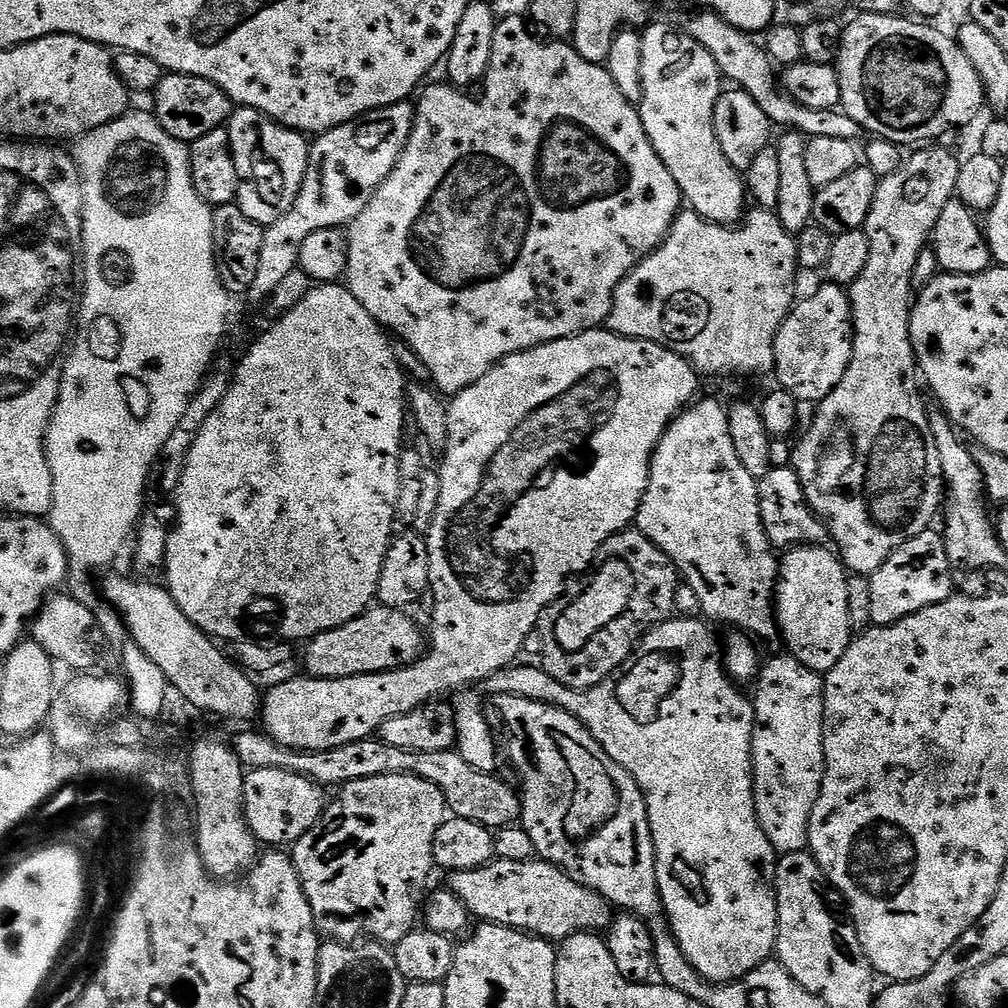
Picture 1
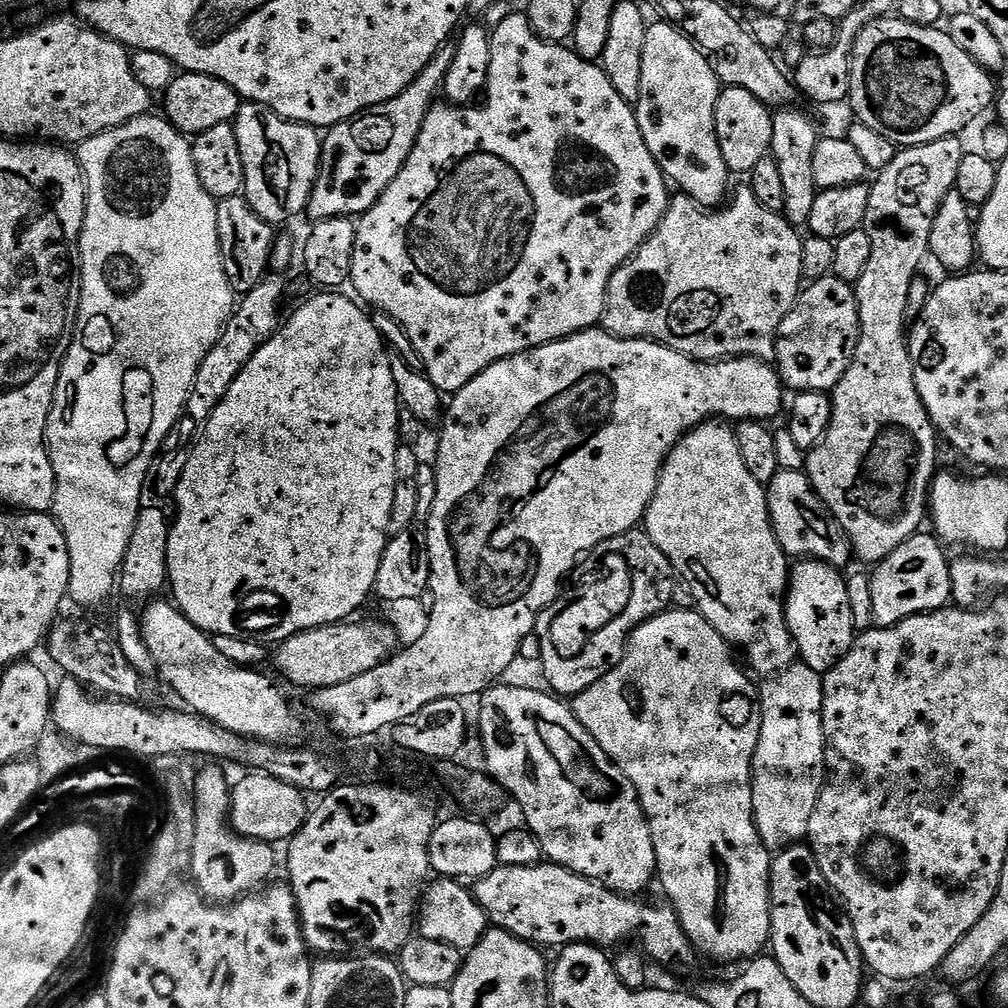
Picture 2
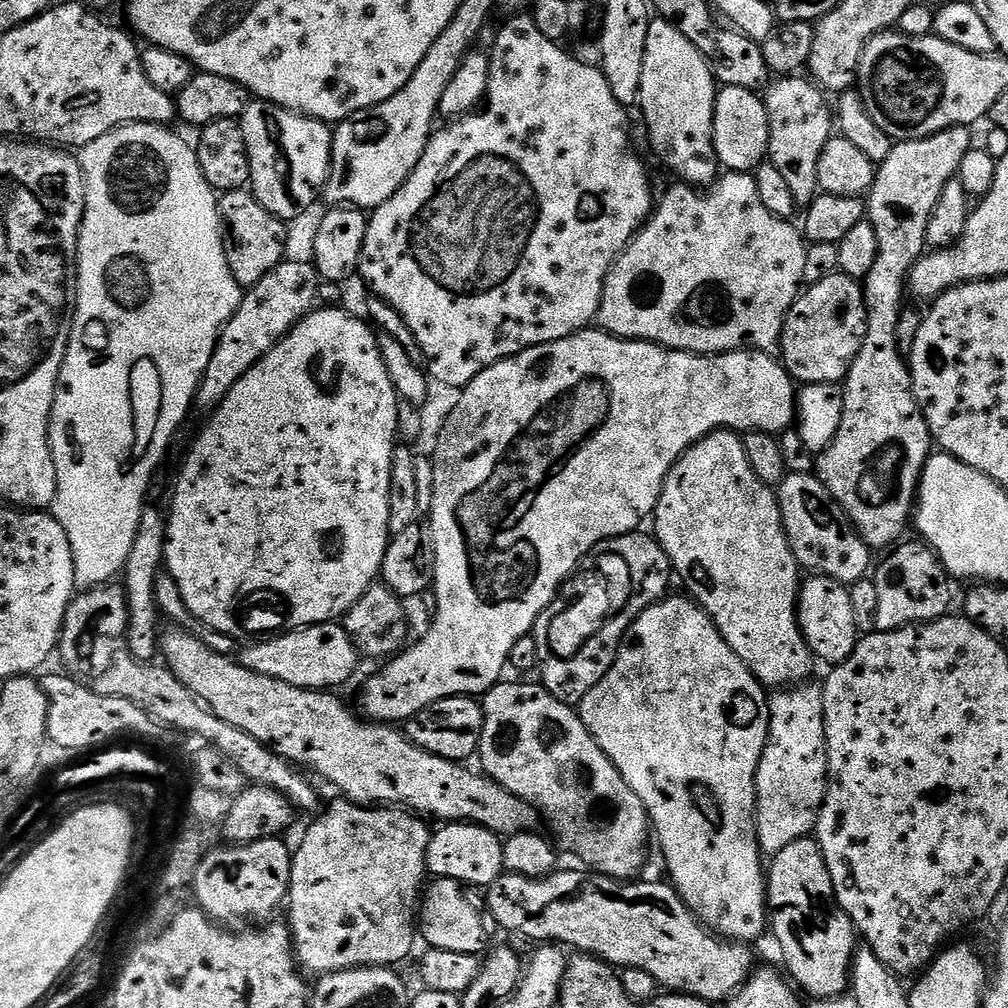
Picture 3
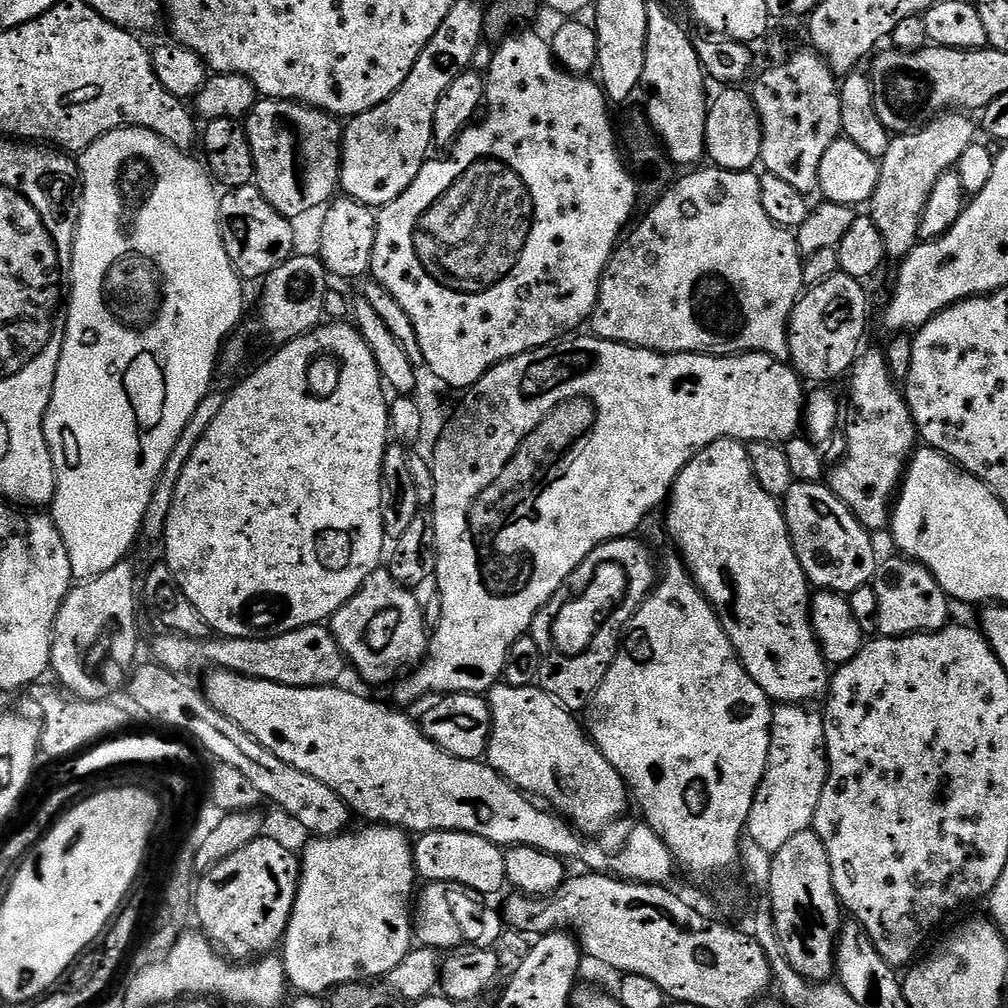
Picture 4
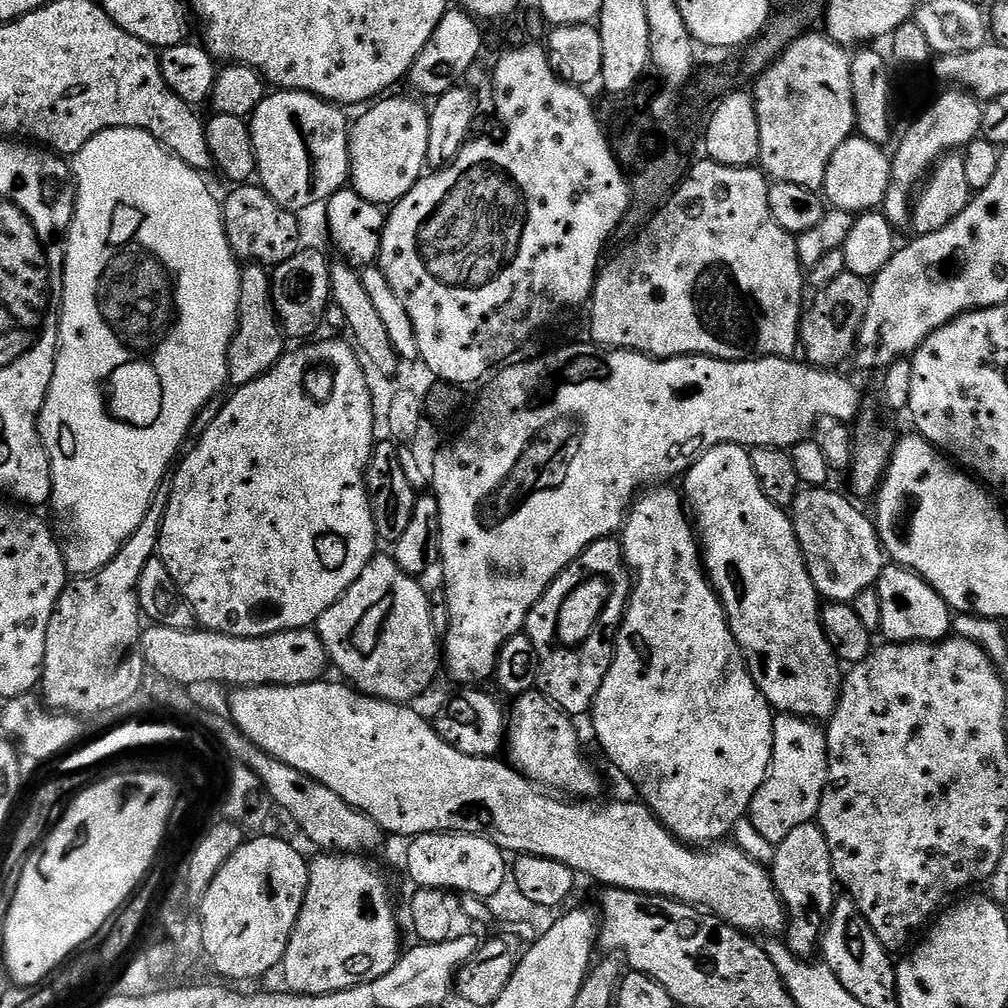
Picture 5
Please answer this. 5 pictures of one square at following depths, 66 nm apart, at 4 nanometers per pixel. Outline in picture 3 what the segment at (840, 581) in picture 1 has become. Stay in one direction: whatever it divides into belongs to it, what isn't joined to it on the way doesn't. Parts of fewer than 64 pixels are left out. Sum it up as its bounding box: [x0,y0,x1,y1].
[796,574,858,666]

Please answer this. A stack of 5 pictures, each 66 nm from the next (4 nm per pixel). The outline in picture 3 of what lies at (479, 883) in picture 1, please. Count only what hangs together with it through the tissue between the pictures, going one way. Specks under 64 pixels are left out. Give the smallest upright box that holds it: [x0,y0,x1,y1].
[486,870,754,1002]

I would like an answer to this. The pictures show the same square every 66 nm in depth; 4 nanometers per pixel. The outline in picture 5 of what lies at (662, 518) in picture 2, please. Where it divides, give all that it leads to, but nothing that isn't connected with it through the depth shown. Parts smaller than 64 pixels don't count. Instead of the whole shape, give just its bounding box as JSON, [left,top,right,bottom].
[682,444,842,722]

